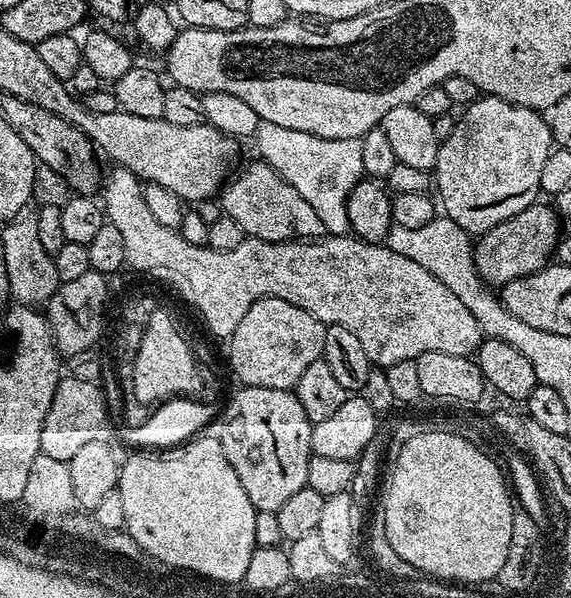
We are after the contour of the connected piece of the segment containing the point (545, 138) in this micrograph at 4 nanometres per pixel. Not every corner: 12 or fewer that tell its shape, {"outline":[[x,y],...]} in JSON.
{"outline":[[481,96],[439,144],[442,213],[478,236],[536,205],[540,111]]}

